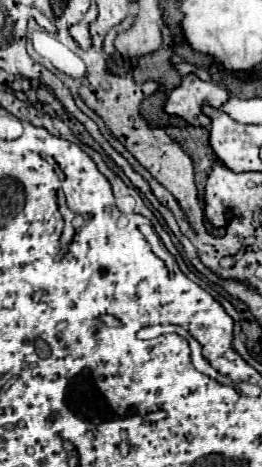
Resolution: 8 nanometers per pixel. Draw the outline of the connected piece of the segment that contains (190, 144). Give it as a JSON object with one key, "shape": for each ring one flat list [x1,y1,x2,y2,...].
{"shape":[[193,125,181,127,181,129,179,127,167,127,165,131,193,159,197,191,199,191,199,195,203,195,205,179,207,179,207,169,205,167,213,165,213,161,215,161,213,149,209,147,209,131,203,129,203,127,193,127]]}

